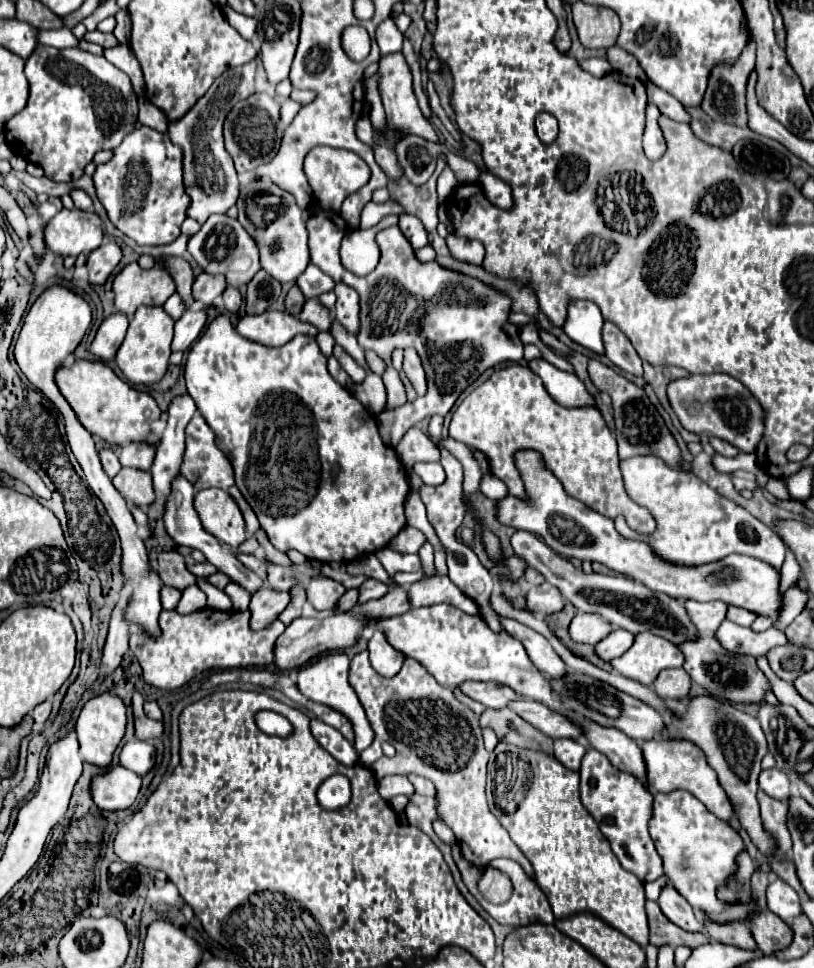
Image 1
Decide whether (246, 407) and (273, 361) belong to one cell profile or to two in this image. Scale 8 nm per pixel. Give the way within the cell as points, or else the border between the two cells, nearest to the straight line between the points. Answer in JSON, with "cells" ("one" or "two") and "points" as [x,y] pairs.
{"cells":"one","points":[[255,386]]}

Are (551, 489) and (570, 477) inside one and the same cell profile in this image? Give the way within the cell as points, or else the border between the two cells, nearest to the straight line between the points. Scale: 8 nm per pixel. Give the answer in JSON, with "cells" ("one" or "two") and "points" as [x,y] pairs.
{"cells":"two","points":[[547,468],[560,480],[565,492],[569,496],[580,500],[591,510],[595,510],[595,512],[607,518],[614,519]]}

